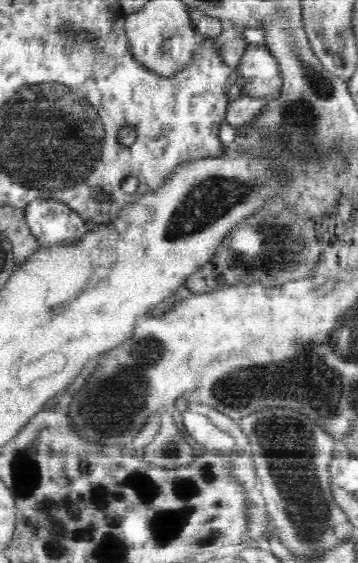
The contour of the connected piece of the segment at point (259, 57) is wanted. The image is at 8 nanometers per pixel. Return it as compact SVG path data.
M250 44L238 68L242 92L250 97L277 99L282 92L282 74L277 59L265 45Z

